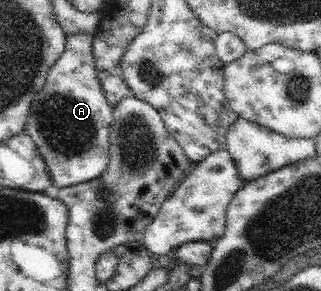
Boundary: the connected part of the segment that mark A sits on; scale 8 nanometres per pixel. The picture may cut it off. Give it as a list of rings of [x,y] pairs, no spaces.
[[[78,33],[68,37],[64,53],[48,73],[47,81],[34,97],[24,132],[44,159],[52,185],[63,189],[99,177],[108,166],[113,107],[108,104],[102,78],[93,57],[94,35]]]

